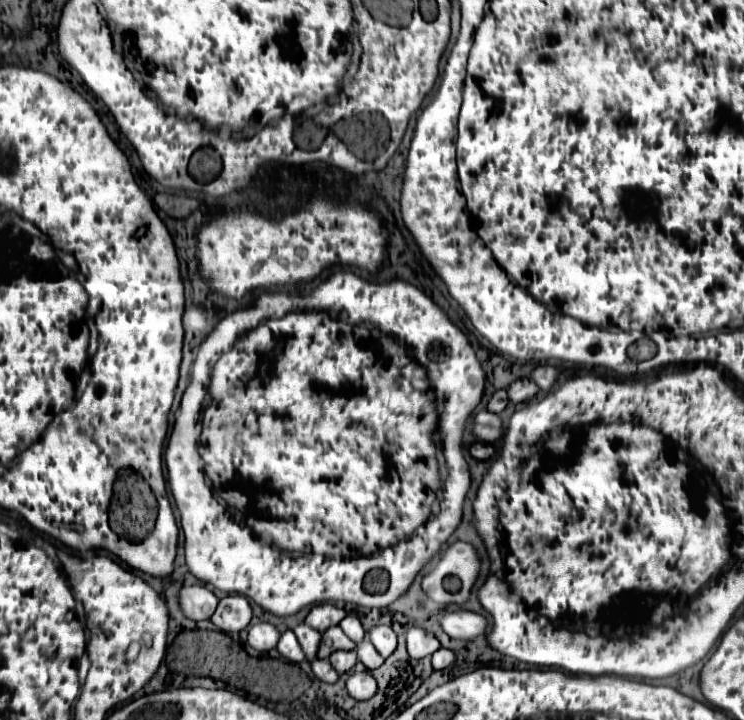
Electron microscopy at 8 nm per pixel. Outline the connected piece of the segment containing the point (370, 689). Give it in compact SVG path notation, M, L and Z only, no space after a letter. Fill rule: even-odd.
M369 671L353 673L347 679L347 691L357 701L367 701L377 693L377 683Z

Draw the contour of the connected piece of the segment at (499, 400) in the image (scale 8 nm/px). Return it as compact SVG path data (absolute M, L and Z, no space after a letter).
M501 389L501 391L495 391L495 395L489 399L487 409L489 409L491 413L501 413L501 411L507 407L507 403L509 403L507 391L505 391L505 389Z

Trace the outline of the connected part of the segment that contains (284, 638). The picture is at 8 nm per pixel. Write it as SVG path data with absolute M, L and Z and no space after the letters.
M285 631L285 633L281 635L279 645L277 645L277 651L279 651L285 659L289 659L289 661L293 661L293 663L305 661L305 655L303 655L301 645L299 645L299 641L297 641L297 637L295 637L293 631Z

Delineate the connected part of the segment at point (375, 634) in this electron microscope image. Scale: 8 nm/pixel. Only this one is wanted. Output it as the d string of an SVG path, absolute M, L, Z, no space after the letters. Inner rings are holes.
M373 627L369 633L375 649L387 659L395 649L397 649L397 635L391 627Z

